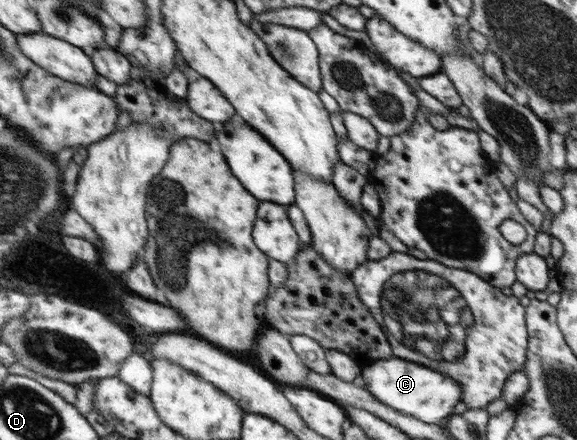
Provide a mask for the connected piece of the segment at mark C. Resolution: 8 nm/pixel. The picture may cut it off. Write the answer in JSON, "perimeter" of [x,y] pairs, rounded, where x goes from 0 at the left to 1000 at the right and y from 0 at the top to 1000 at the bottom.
{"perimeter":[[[692,811],[652,818],[626,836],[634,864],[633,884],[653,909],[678,923],[685,934],[716,945],[738,964],[769,964],[785,945],[785,932],[801,911],[802,884],[783,857],[768,855],[740,830],[723,827]]]}

